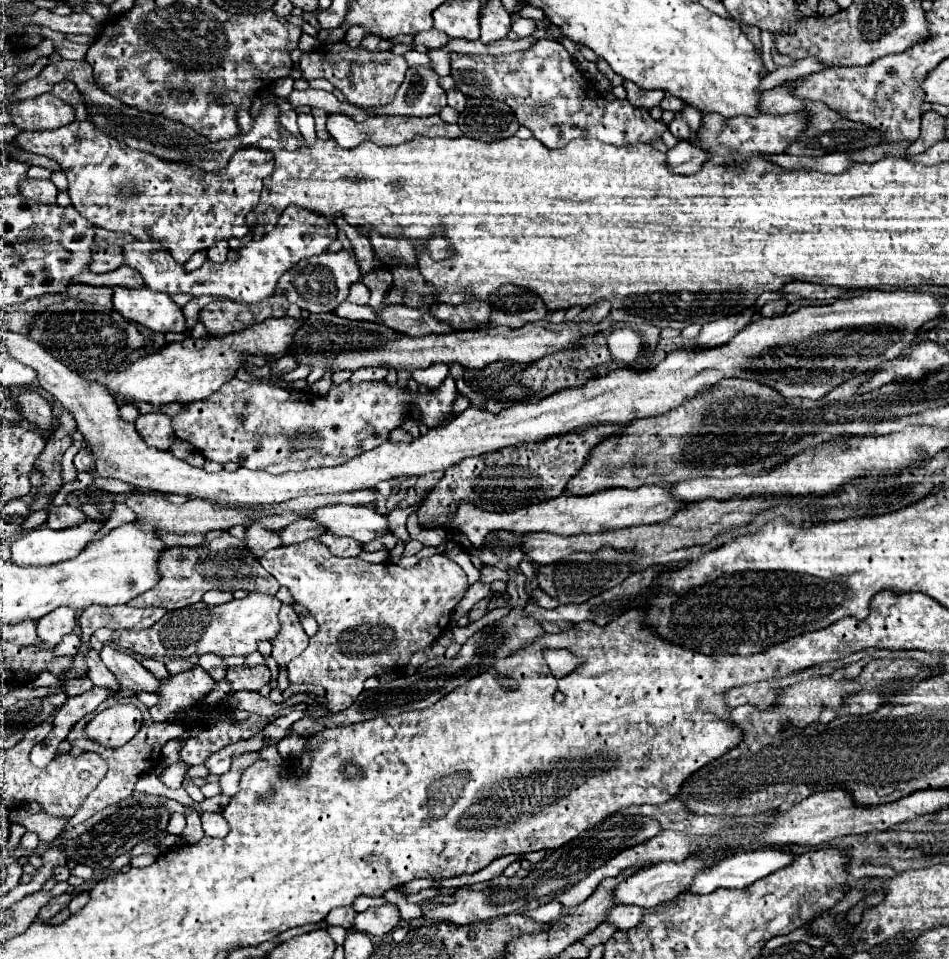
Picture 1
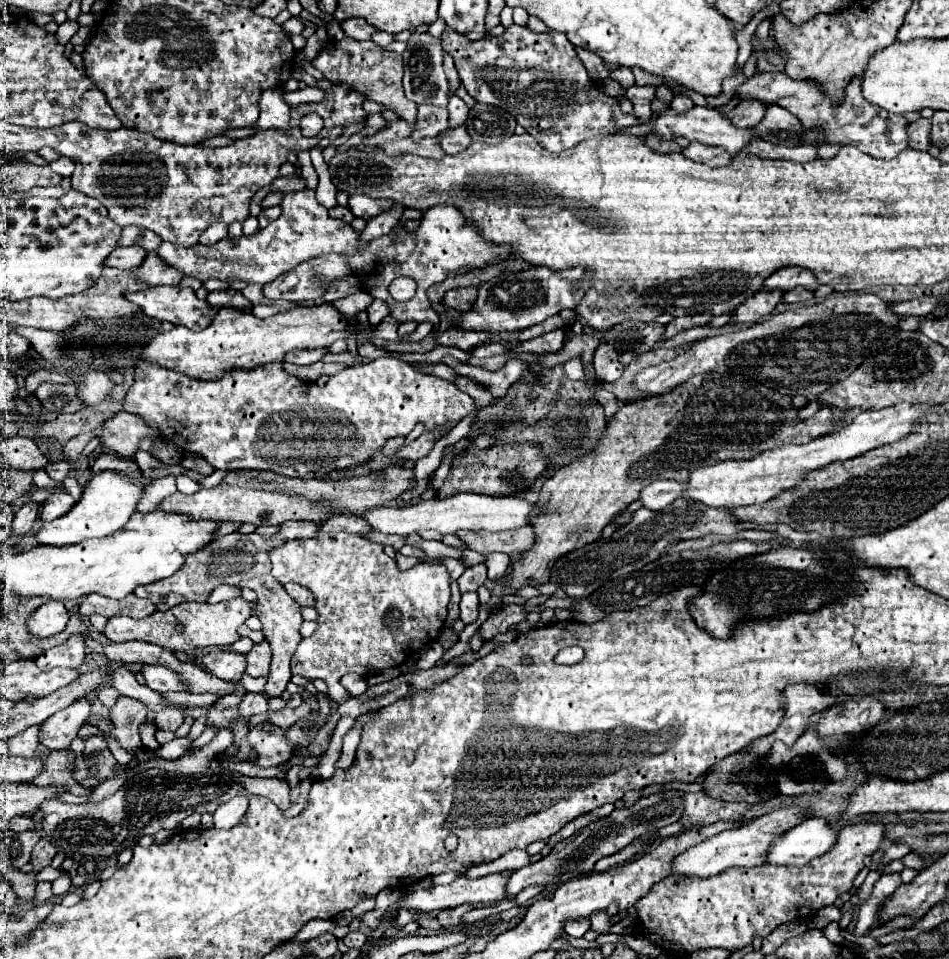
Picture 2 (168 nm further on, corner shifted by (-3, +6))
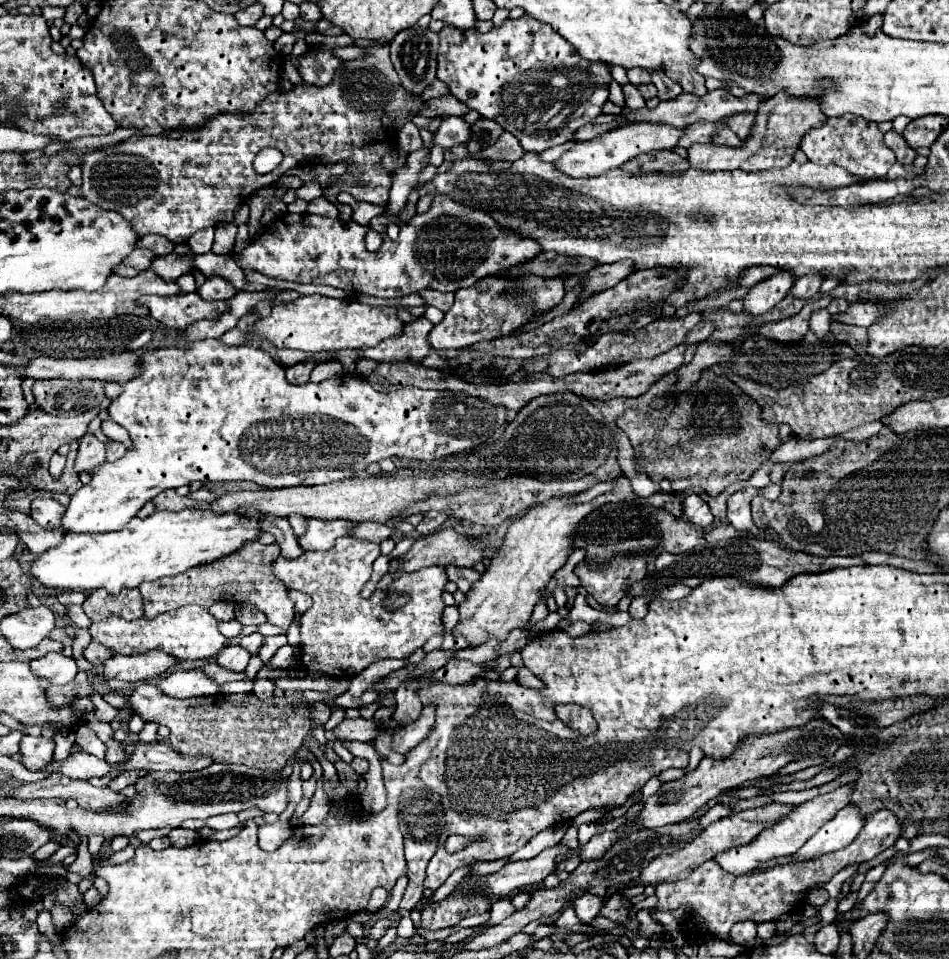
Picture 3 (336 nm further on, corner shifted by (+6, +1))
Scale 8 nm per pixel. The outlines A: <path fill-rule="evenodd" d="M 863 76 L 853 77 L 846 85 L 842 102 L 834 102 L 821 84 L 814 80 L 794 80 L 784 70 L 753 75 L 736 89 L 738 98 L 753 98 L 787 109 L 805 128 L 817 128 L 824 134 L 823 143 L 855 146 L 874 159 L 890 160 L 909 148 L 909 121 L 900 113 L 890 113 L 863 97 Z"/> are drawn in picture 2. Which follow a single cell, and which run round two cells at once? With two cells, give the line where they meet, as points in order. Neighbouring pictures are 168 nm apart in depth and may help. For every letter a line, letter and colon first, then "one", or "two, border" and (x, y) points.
A: one

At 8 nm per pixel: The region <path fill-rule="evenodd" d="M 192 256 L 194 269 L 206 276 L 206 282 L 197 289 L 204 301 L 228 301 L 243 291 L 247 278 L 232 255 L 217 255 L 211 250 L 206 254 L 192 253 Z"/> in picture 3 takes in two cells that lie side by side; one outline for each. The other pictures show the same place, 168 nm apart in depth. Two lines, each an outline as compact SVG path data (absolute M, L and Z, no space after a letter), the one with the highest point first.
M211 250L206 254L193 254L194 269L200 270L206 278L218 276L228 280L238 290L243 291L243 287L247 283L247 278L239 263L237 263L232 255L214 254Z
M218 276L206 278L197 291L204 301L228 301L238 292L232 283Z

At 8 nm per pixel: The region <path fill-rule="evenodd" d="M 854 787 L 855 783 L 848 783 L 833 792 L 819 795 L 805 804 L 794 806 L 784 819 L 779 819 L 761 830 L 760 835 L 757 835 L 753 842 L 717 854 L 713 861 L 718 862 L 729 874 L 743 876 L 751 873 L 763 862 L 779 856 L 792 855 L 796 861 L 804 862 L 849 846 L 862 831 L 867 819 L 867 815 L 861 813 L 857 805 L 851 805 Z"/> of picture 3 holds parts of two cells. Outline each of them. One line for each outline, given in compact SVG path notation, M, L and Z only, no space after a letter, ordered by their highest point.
M848 783L845 786L836 788L833 792L828 792L824 795L819 795L816 798L794 806L789 815L785 815L784 819L777 820L776 823L771 823L769 827L761 830L760 835L757 835L753 842L739 847L732 847L722 854L717 854L713 861L718 862L722 869L729 872L733 876L743 876L751 873L752 870L758 868L763 862L773 860L779 856L790 856L812 838L817 830L820 830L824 823L836 816L836 813L848 804L851 804L851 794L854 791L855 783Z
M848 804L801 845L793 858L804 862L849 846L864 828L865 819L867 815L861 813L857 805Z

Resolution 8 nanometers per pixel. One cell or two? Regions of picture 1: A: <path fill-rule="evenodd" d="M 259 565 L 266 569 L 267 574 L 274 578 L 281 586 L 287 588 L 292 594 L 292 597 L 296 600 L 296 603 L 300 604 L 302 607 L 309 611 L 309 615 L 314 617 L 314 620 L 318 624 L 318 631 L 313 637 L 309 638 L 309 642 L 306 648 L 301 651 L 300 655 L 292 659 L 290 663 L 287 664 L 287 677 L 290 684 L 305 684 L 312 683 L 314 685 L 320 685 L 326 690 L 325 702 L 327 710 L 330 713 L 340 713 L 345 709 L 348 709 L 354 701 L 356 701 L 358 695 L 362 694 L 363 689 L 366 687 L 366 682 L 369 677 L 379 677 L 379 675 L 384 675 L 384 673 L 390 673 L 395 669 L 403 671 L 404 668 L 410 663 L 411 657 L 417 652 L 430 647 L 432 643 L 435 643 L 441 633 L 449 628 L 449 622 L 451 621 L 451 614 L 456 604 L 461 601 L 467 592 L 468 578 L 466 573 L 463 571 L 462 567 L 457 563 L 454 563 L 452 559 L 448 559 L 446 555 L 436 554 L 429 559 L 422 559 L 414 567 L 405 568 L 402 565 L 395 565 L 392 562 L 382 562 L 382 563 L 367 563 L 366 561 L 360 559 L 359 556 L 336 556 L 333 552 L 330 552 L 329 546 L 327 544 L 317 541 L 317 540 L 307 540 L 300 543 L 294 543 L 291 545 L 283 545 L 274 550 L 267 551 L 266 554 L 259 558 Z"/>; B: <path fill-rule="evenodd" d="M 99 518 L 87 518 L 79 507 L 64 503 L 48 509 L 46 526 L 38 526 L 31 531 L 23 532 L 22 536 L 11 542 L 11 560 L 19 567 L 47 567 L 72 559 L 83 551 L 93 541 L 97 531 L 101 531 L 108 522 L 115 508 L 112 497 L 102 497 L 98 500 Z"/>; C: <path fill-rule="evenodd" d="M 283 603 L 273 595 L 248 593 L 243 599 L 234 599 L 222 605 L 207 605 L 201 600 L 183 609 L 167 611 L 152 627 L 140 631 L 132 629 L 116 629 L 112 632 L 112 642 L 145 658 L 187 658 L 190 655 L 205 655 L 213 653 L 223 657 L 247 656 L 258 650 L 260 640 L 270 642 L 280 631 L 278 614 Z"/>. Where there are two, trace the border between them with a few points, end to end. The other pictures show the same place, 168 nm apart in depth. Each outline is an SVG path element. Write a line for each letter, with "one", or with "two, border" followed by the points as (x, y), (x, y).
A: one
B: two, border (87, 518), (74, 526), (66, 526), (59, 529), (46, 526)
C: one

